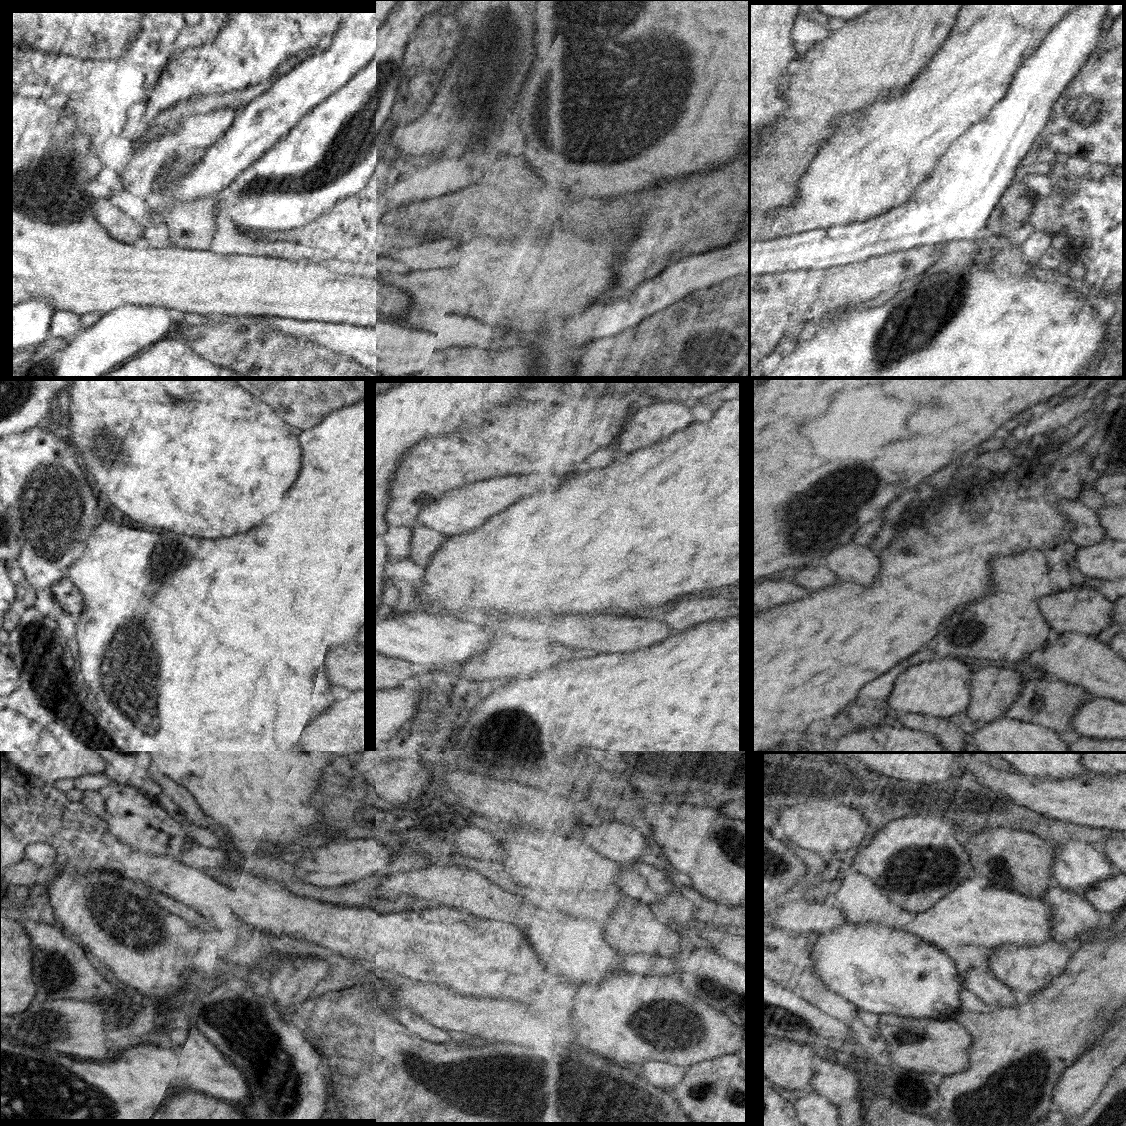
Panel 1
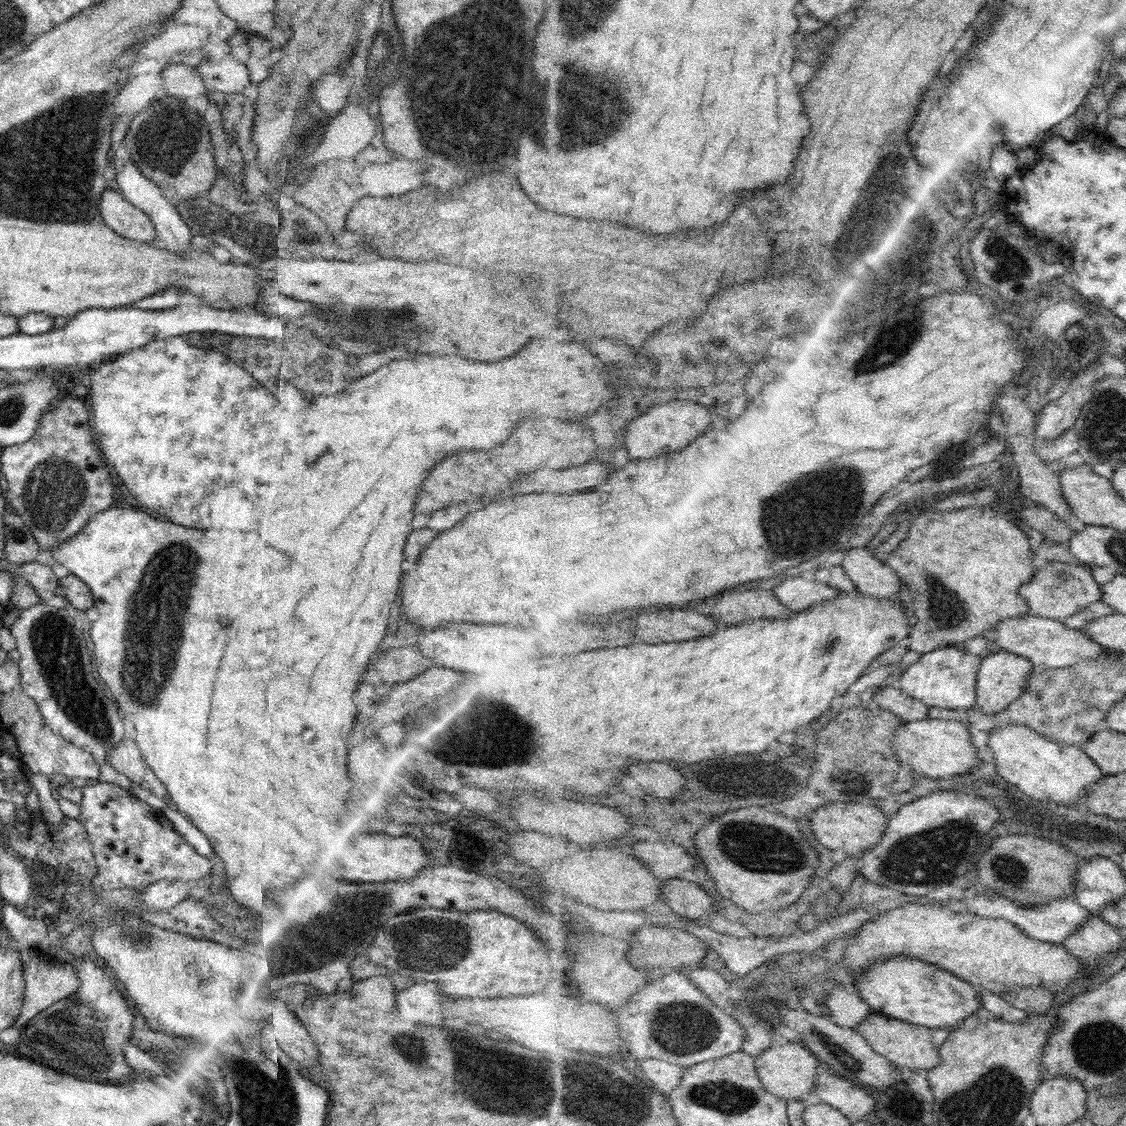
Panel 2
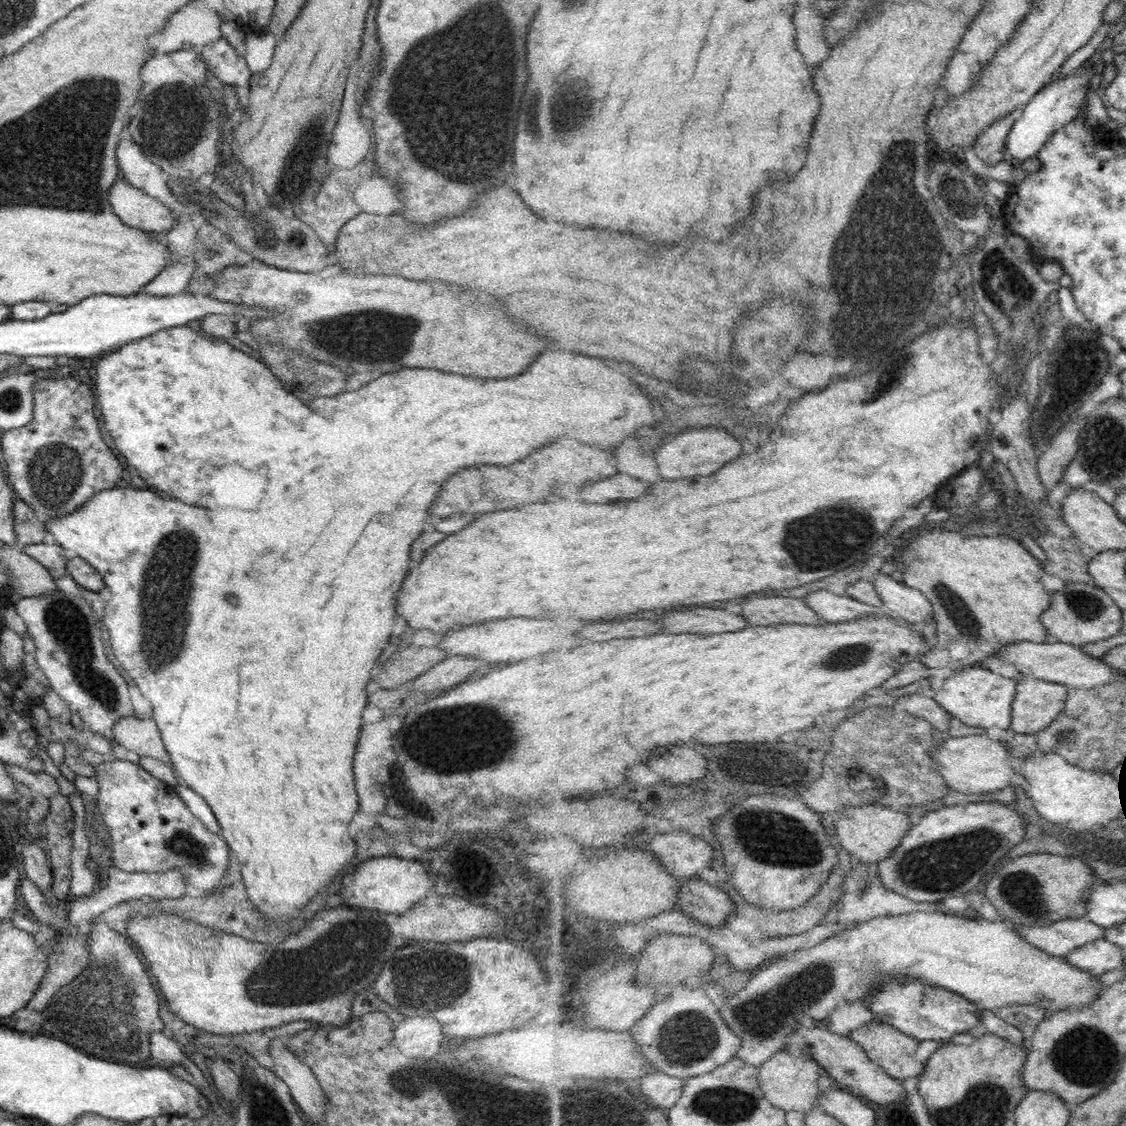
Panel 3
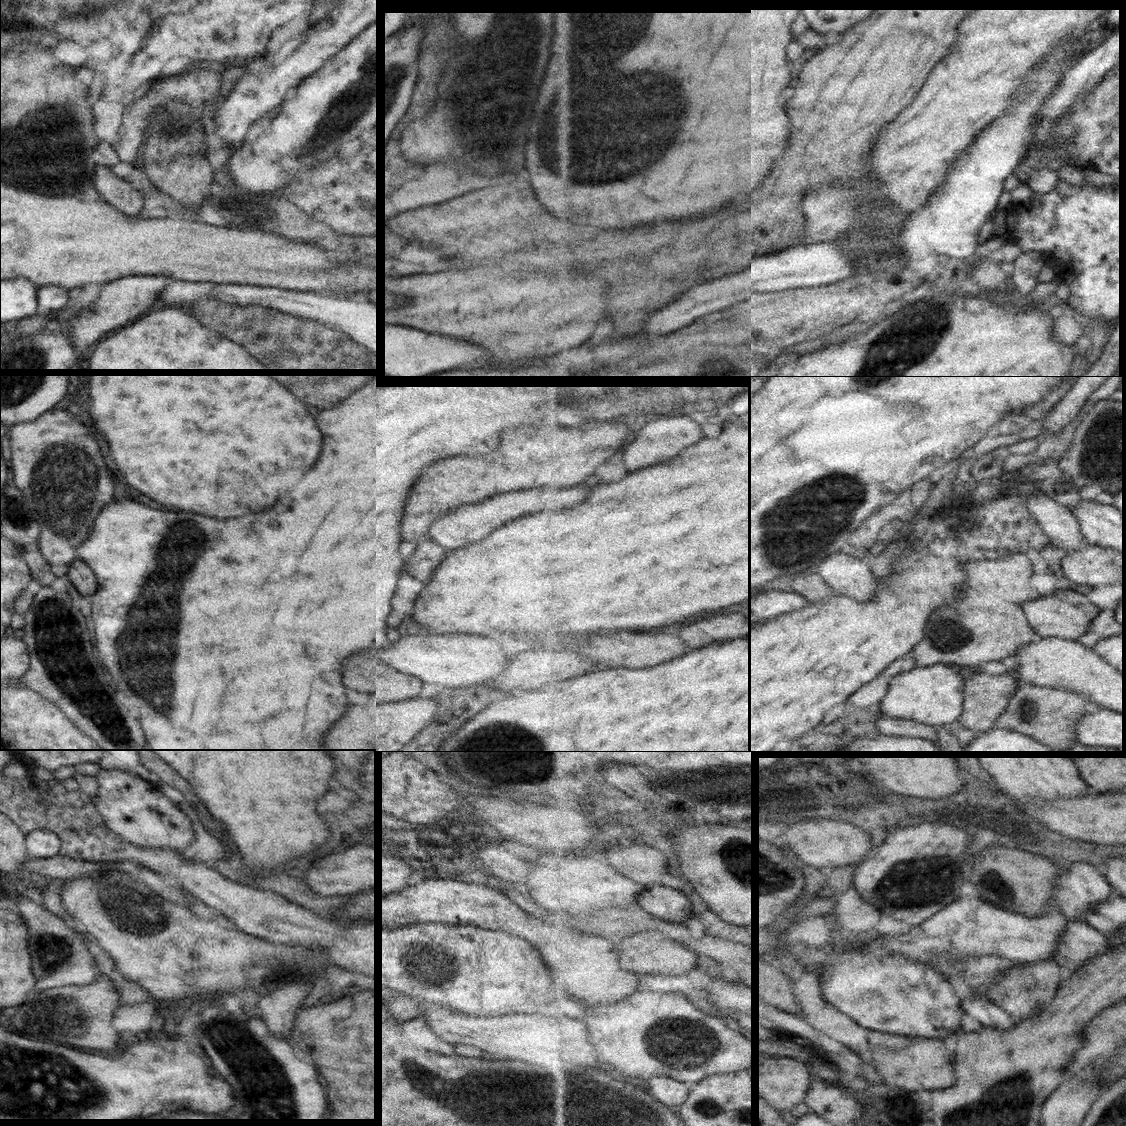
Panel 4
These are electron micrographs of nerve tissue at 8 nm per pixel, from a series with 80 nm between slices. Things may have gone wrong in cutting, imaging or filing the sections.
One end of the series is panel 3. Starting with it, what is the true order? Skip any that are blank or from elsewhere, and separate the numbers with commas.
3, 2, 4, 1

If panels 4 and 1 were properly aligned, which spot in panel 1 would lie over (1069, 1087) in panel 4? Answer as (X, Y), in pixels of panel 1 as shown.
(1078, 1073)

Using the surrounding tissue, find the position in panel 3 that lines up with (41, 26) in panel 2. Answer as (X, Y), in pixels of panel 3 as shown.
(52, 15)

